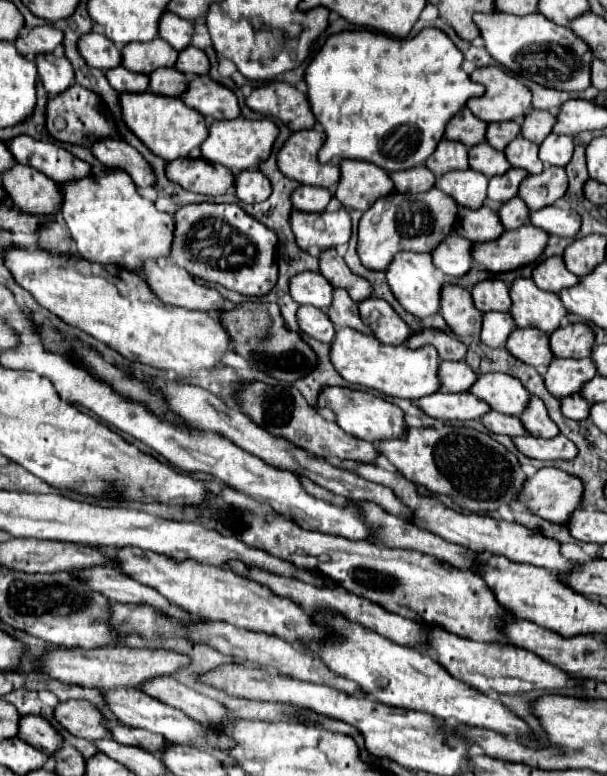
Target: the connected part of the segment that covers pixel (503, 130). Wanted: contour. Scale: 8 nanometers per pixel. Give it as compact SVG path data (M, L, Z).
M519 119L501 121L501 123L489 123L485 139L495 149L503 149L517 133L519 133Z

